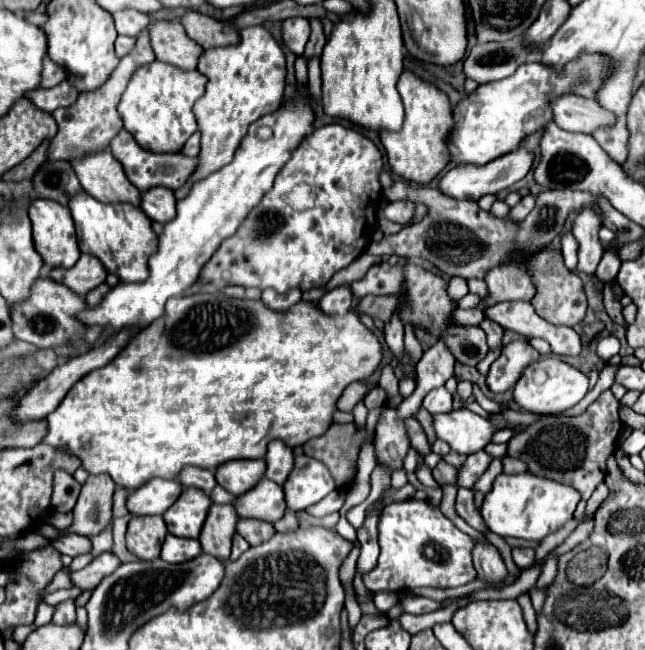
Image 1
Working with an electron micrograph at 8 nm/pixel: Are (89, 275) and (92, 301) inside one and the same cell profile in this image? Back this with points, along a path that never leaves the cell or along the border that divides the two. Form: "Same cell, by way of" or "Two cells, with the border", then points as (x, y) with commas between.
Two cells, with the border (84, 296), (87, 295), (89, 291), (95, 289), (95, 287), (98, 287), (99, 285), (106, 283)

